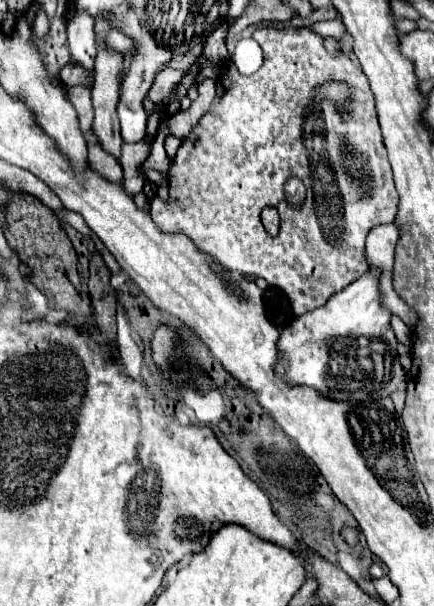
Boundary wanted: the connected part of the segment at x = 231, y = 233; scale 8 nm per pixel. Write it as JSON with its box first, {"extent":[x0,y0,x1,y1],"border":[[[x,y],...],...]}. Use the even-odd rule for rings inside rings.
{"extent":[150,26,398,316],"border":[[[268,26],[256,30],[252,36],[264,52],[262,68],[252,76],[242,76],[236,66],[230,66],[228,74],[224,72],[212,106],[182,142],[170,166],[170,204],[164,204],[156,196],[150,202],[150,214],[166,234],[182,232],[200,252],[218,260],[228,272],[260,276],[270,286],[282,288],[292,302],[294,314],[300,316],[324,306],[332,294],[344,290],[368,270],[364,258],[366,234],[372,226],[394,220],[398,192],[394,188],[376,106],[358,106],[358,102],[374,98],[362,70],[346,54],[330,56],[322,46],[322,38],[308,28]],[[324,80],[342,80],[354,90],[352,100],[342,106],[346,122],[342,122],[334,104],[314,96],[314,86]],[[288,176],[302,178],[308,188],[302,210],[290,210],[284,198],[280,198],[280,188]],[[264,206],[274,206],[280,212],[280,234],[276,238],[270,238],[260,222]]]}

